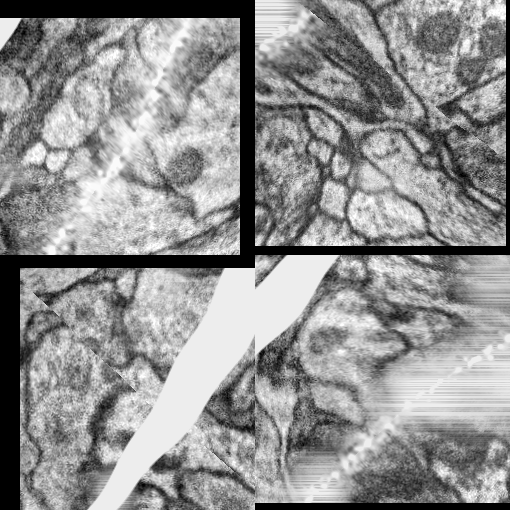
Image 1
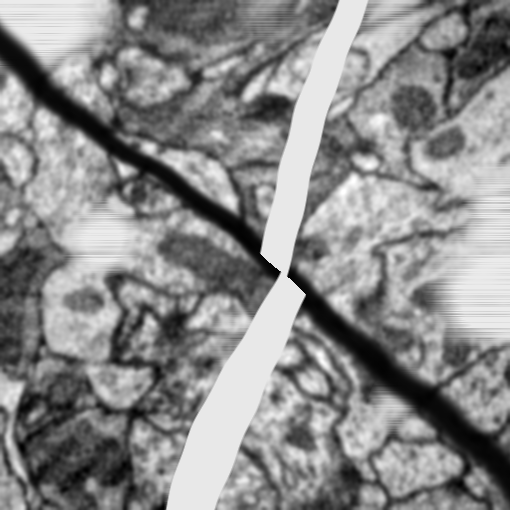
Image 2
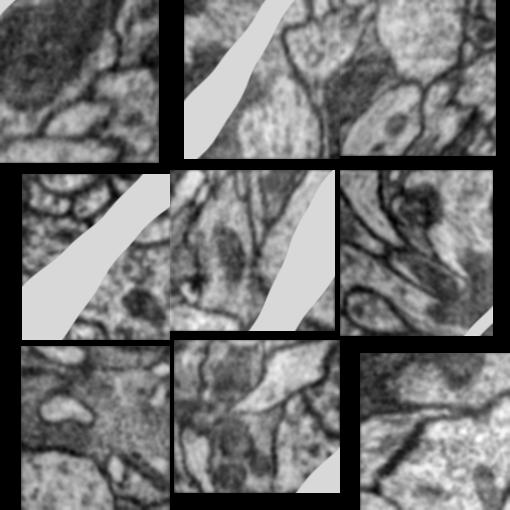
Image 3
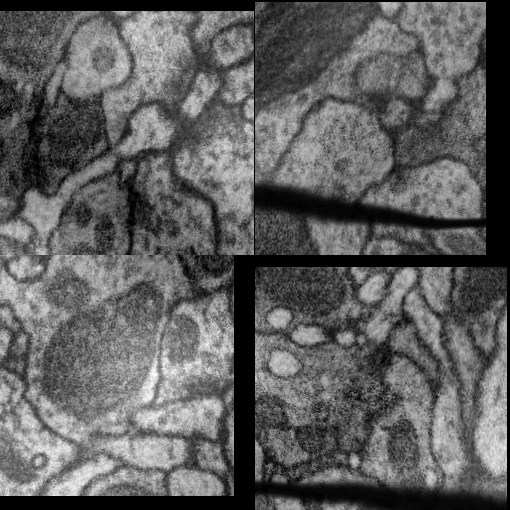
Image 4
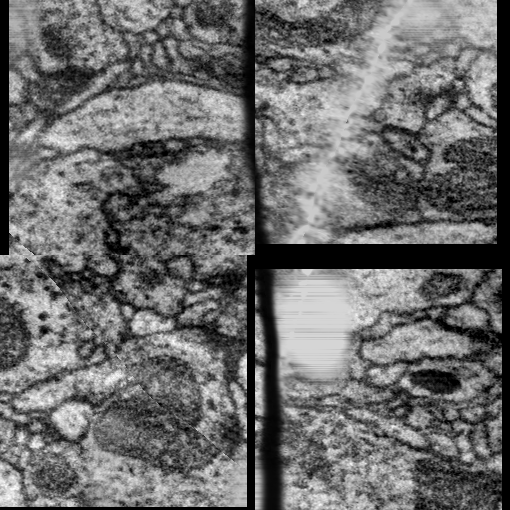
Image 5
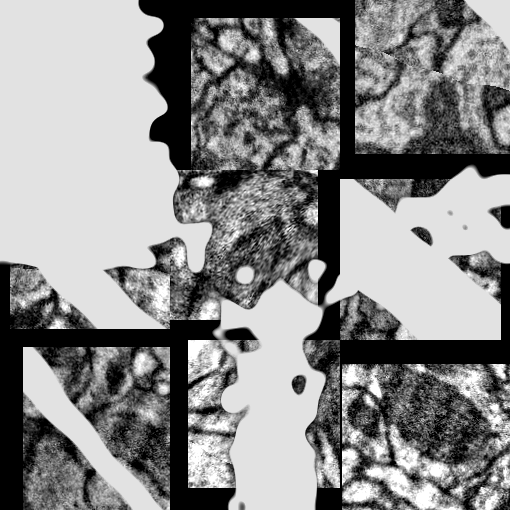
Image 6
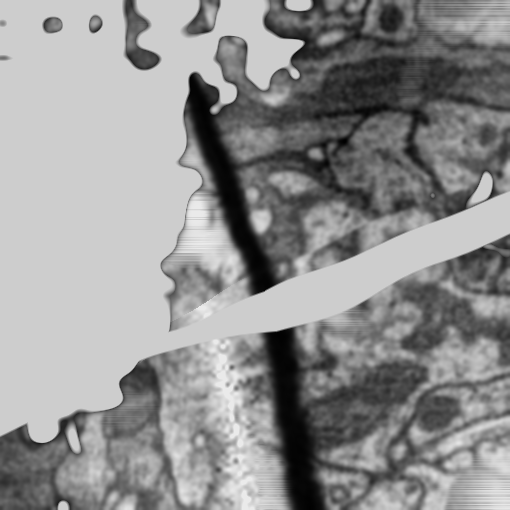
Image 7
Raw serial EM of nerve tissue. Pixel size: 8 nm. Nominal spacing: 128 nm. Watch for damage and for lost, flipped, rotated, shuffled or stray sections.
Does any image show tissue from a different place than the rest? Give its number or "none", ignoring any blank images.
5

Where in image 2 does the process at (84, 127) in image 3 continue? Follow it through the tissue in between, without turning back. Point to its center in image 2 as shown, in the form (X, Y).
(415, 427)

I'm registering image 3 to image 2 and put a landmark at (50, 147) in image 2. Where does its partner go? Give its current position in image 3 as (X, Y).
(402, 504)

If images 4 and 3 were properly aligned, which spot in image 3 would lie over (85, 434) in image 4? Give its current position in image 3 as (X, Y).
(17, 147)

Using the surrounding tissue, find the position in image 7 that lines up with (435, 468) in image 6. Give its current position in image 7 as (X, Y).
(359, 452)

